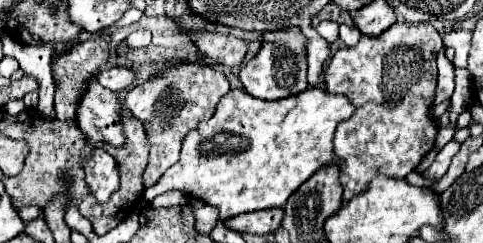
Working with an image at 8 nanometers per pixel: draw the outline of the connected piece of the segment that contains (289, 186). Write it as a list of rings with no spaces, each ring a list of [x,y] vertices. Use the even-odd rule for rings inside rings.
[[[314,86],[302,90],[302,94],[282,100],[258,100],[244,90],[230,90],[216,106],[214,116],[208,122],[198,124],[182,140],[180,160],[170,166],[160,180],[144,190],[144,198],[152,202],[156,196],[168,190],[182,190],[184,194],[212,204],[220,210],[220,218],[228,220],[244,212],[256,212],[266,208],[282,208],[290,194],[298,190],[314,172],[324,166],[340,166],[334,154],[332,138],[340,122],[354,114],[354,104],[346,96],[330,94],[328,90]]]

